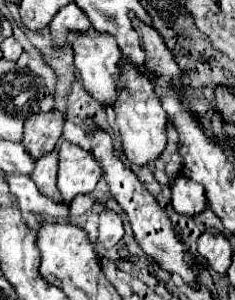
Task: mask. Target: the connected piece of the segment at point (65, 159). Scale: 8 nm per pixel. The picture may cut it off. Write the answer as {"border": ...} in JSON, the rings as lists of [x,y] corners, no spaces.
{"border":[[[62,142],[58,154],[60,154],[58,188],[62,192],[62,198],[70,202],[78,194],[92,192],[102,176],[100,164],[94,160],[94,156],[70,142]]]}

